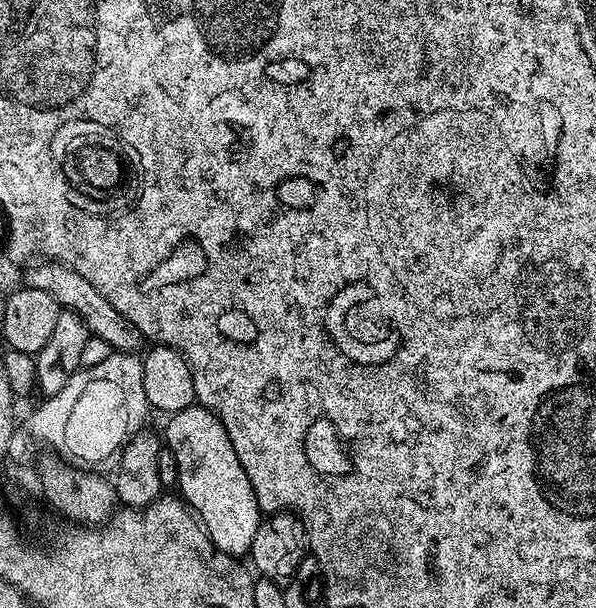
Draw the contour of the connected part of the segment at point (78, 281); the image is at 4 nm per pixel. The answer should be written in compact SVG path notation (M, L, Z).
M43 260L41 263L31 264L30 267L24 281L25 288L48 291L48 295L52 295L52 299L56 299L56 303L63 310L83 317L91 334L104 339L104 343L108 343L111 350L137 354L143 348L142 332L131 321L124 319L124 315L120 315L120 311L116 311L116 307L112 307L112 303L108 303L108 299L104 299L104 295L100 295L100 291L96 291L96 287L92 287L88 279L84 279L84 275L69 269L60 261Z

